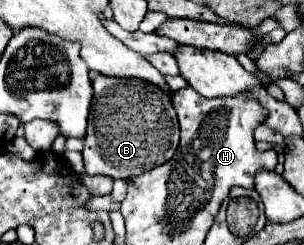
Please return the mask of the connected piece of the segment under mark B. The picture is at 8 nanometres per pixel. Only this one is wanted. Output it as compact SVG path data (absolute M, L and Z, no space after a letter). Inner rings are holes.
M109 76L95 78L93 90L93 108L85 134L85 148L81 152L87 174L127 180L167 162L175 154L179 144L179 122L169 92L145 80Z

